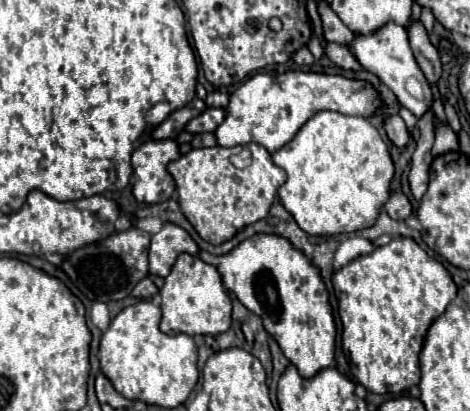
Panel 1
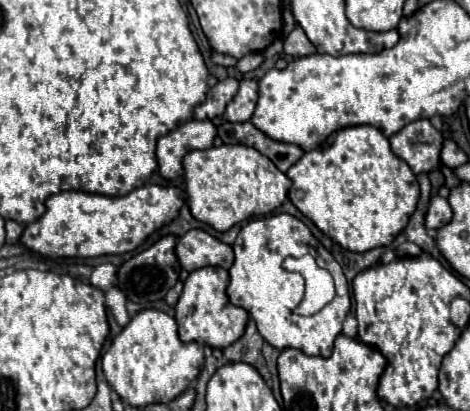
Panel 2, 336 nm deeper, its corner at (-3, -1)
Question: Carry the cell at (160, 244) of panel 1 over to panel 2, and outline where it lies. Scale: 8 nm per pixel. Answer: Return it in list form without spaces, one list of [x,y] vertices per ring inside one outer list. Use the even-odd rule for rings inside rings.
[[[191,229],[183,237],[179,237],[175,253],[185,271],[195,271],[201,267],[229,269],[235,259],[231,245],[221,243],[201,229]]]

